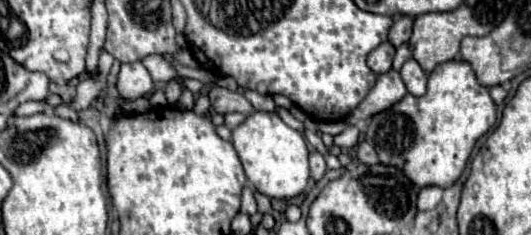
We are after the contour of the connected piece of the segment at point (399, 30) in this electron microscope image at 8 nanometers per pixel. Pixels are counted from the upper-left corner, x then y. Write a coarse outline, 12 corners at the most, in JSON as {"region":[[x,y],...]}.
{"region":[[412,18],[394,20],[388,42],[398,48],[412,34]]}

